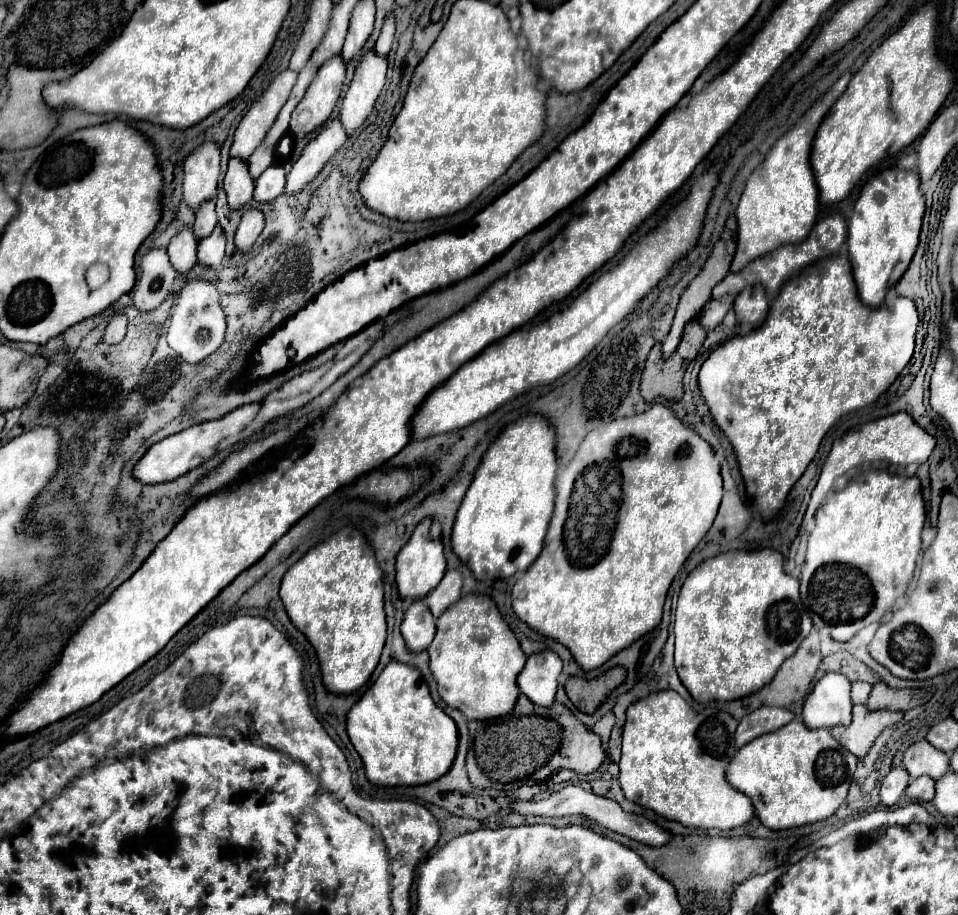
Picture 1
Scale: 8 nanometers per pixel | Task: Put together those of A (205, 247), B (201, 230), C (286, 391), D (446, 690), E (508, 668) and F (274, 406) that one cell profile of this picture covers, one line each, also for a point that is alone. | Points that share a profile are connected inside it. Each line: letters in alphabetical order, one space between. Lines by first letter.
A
B
C F
D E

